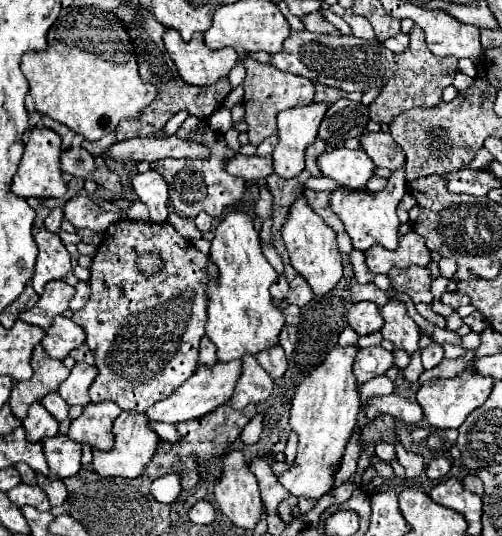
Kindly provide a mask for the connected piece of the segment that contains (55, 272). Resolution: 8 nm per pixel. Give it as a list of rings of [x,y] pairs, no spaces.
[[[42,227],[34,239],[38,243],[38,261],[36,273],[32,277],[32,287],[38,295],[42,295],[48,281],[62,279],[72,271],[72,259],[58,233],[50,233]]]

